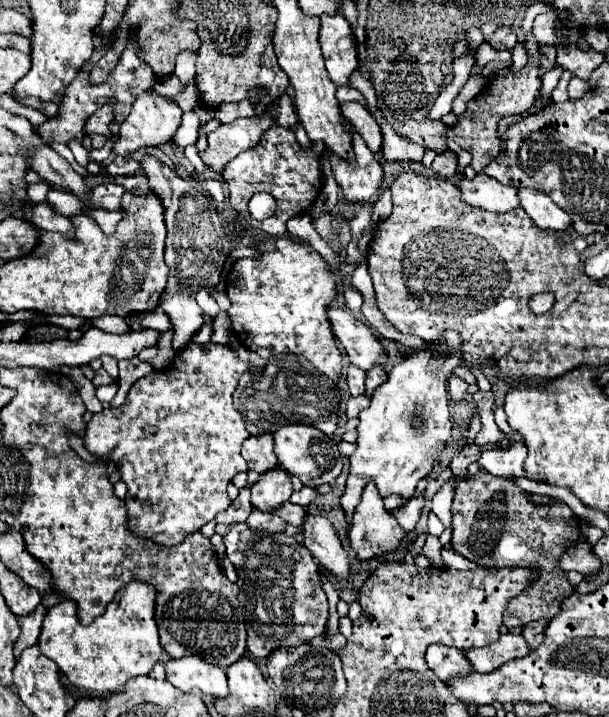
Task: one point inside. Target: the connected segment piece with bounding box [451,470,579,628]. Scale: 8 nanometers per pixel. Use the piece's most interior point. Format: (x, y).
(495, 523)

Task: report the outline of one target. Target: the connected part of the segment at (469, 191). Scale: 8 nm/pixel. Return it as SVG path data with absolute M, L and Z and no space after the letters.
M483 172L477 174L471 182L463 178L459 188L463 192L461 194L463 202L467 202L469 206L477 206L493 212L507 212L519 206L517 188L495 182L495 178L489 178Z

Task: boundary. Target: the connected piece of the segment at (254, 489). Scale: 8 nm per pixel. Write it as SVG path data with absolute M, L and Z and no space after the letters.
M275 468L267 474L263 474L253 486L251 486L251 504L253 508L265 512L265 514L275 514L277 508L289 500L293 494L293 486L283 472L283 468Z

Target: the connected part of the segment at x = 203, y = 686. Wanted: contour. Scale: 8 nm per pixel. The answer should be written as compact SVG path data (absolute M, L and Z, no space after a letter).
M171 658L165 662L165 670L167 680L181 692L191 692L193 688L199 688L203 694L211 698L225 698L229 694L225 672L217 666L203 662L201 658Z

